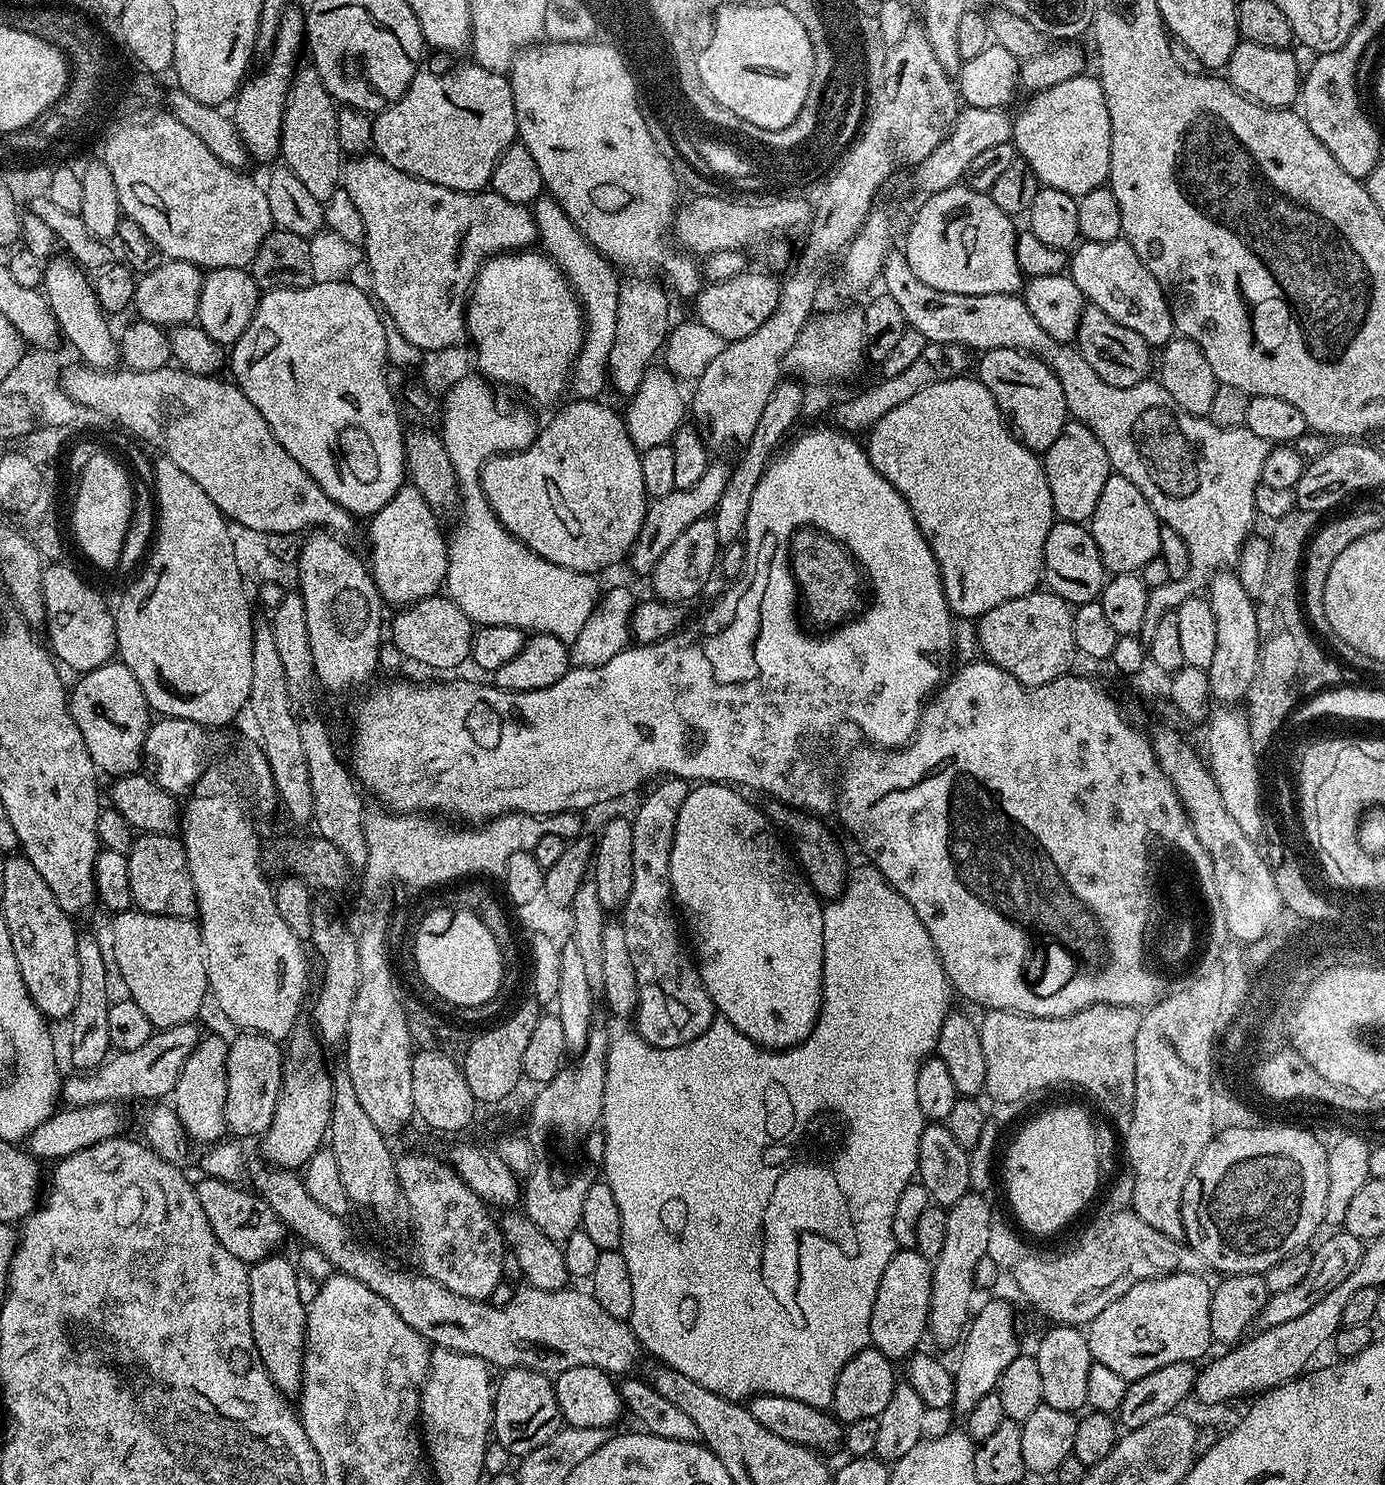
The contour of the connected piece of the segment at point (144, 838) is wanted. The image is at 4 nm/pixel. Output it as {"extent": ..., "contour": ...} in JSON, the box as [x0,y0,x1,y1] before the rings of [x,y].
{"extent":[126,832,197,920],"contour":[[[163,832],[137,835],[126,855],[130,872],[130,894],[133,905],[139,911],[183,920],[193,919],[197,915],[194,882],[188,869],[184,841],[179,835]]]}

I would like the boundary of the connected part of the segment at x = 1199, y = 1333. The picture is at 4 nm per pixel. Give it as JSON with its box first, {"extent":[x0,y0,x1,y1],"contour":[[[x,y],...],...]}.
{"extent":[1086,1272,1214,1382],"contour":[[[1172,1272],[1168,1276],[1143,1280],[1130,1286],[1126,1294],[1110,1302],[1110,1306],[1106,1306],[1106,1310],[1102,1310],[1102,1314],[1098,1314],[1098,1318],[1094,1318],[1092,1323],[1087,1325],[1086,1335],[1093,1361],[1114,1370],[1114,1374],[1119,1374],[1122,1379],[1129,1382],[1146,1378],[1146,1374],[1154,1374],[1154,1370],[1170,1366],[1170,1362],[1203,1361],[1209,1355],[1208,1347],[1213,1347],[1214,1344],[1210,1334],[1212,1288],[1203,1280],[1204,1278],[1200,1274]]]}

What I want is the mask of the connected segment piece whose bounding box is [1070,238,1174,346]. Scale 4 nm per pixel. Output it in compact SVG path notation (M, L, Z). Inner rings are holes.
M1084 240L1071 253L1070 275L1074 286L1082 290L1088 304L1098 306L1098 310L1106 310L1106 314L1110 314L1114 322L1122 322L1126 330L1142 334L1142 338L1149 346L1163 346L1173 339L1172 308L1168 305L1168 299L1164 297L1162 286L1158 286L1154 274L1150 274L1150 270L1142 266L1142 258L1134 254L1127 240Z

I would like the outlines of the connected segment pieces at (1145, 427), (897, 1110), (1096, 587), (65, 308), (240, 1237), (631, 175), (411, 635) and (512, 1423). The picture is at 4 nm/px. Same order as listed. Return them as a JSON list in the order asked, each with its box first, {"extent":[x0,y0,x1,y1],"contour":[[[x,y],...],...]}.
[{"extent":[882,250,1270,610],"contour":[[[900,250],[889,252],[888,257],[885,258],[882,273],[883,284],[883,291],[898,302],[907,327],[918,330],[918,334],[925,336],[929,344],[961,344],[961,346],[969,350],[975,350],[977,348],[977,353],[980,354],[989,352],[995,348],[1019,348],[1022,352],[1035,354],[1039,360],[1046,362],[1046,366],[1050,366],[1050,370],[1054,370],[1058,382],[1062,382],[1062,394],[1066,394],[1066,406],[1068,407],[1069,417],[1080,421],[1081,424],[1085,424],[1090,430],[1094,430],[1094,438],[1098,438],[1098,442],[1102,442],[1102,447],[1106,450],[1106,454],[1110,458],[1113,473],[1122,478],[1130,478],[1130,482],[1134,482],[1134,486],[1138,486],[1138,490],[1142,490],[1142,494],[1146,494],[1146,502],[1150,502],[1150,506],[1154,510],[1156,517],[1160,519],[1161,525],[1170,530],[1178,530],[1178,534],[1182,534],[1182,542],[1186,542],[1186,546],[1190,550],[1190,574],[1181,580],[1170,580],[1164,589],[1164,595],[1171,600],[1171,609],[1177,610],[1187,599],[1197,595],[1198,590],[1196,590],[1196,587],[1199,584],[1200,587],[1207,585],[1213,574],[1221,570],[1231,569],[1236,561],[1239,560],[1244,541],[1248,539],[1250,533],[1253,531],[1252,523],[1258,520],[1256,487],[1261,484],[1262,462],[1266,462],[1266,454],[1270,447],[1265,440],[1258,438],[1258,434],[1254,434],[1249,428],[1243,426],[1238,428],[1220,428],[1218,425],[1212,423],[1211,419],[1197,418],[1190,415],[1186,410],[1182,410],[1182,406],[1178,406],[1178,402],[1174,402],[1174,398],[1170,398],[1170,394],[1166,394],[1166,390],[1155,379],[1149,378],[1143,380],[1129,388],[1119,388],[1118,386],[1110,386],[1110,382],[1102,382],[1102,378],[1098,378],[1098,374],[1094,374],[1090,362],[1086,362],[1086,358],[1082,358],[1079,348],[1073,346],[1071,343],[1054,339],[1050,334],[1046,334],[1046,330],[1042,330],[1042,326],[1038,326],[1038,318],[1034,318],[1034,314],[1030,314],[1026,302],[1019,295],[950,294],[946,290],[934,290],[934,286],[926,286],[926,282],[922,282],[922,278],[918,278],[918,274],[914,274],[914,270],[910,270],[910,262],[904,256],[903,251]]]},{"extent":[602,862,954,1410],"contour":[[[864,862],[864,865],[862,865],[862,866],[861,866],[861,868],[856,868],[856,867],[853,867],[853,868],[852,868],[852,869],[851,869],[851,872],[850,872],[850,879],[849,879],[849,881],[848,881],[848,883],[847,883],[847,884],[845,884],[845,886],[844,886],[844,892],[843,892],[843,893],[842,893],[842,894],[841,894],[841,896],[838,896],[838,897],[835,897],[835,898],[832,898],[832,899],[829,899],[829,900],[828,900],[828,901],[827,901],[827,903],[825,903],[825,904],[824,904],[824,905],[823,905],[823,910],[824,910],[824,917],[823,917],[823,918],[822,918],[822,942],[823,942],[823,943],[824,943],[824,997],[822,997],[822,998],[821,998],[821,1000],[820,1000],[820,1016],[819,1016],[819,1017],[818,1017],[818,1019],[817,1019],[817,1020],[816,1020],[816,1025],[815,1025],[815,1026],[814,1026],[814,1030],[813,1030],[813,1031],[812,1031],[812,1033],[810,1033],[810,1035],[808,1035],[808,1036],[807,1036],[807,1037],[806,1037],[806,1039],[804,1039],[804,1041],[802,1041],[802,1043],[800,1043],[800,1044],[796,1044],[796,1045],[795,1045],[795,1046],[793,1046],[793,1047],[792,1047],[792,1048],[782,1048],[782,1049],[779,1049],[779,1050],[773,1050],[773,1049],[771,1049],[771,1048],[761,1048],[761,1047],[759,1047],[759,1046],[758,1046],[758,1045],[756,1045],[756,1044],[755,1044],[755,1043],[754,1043],[754,1041],[752,1041],[752,1040],[751,1040],[751,1039],[750,1039],[750,1038],[746,1038],[746,1034],[742,1034],[742,1033],[741,1033],[741,1032],[739,1032],[739,1030],[737,1030],[737,1029],[736,1029],[736,1028],[735,1028],[735,1027],[734,1027],[734,1025],[732,1025],[732,1024],[731,1024],[731,1023],[730,1023],[730,1022],[729,1022],[729,1021],[728,1021],[728,1020],[726,1020],[726,1019],[723,1019],[723,1018],[716,1018],[716,1019],[713,1019],[713,1021],[712,1021],[712,1025],[711,1025],[711,1026],[709,1026],[709,1027],[708,1027],[708,1028],[707,1028],[707,1030],[705,1030],[705,1032],[703,1032],[703,1033],[702,1033],[702,1035],[701,1035],[701,1036],[699,1036],[699,1038],[698,1038],[698,1039],[696,1039],[696,1040],[695,1040],[695,1041],[694,1041],[694,1042],[690,1042],[690,1043],[689,1043],[689,1044],[683,1044],[683,1045],[682,1045],[682,1046],[678,1046],[678,1047],[677,1047],[677,1048],[654,1048],[654,1047],[653,1047],[653,1046],[652,1046],[652,1044],[651,1044],[651,1043],[650,1043],[650,1042],[646,1042],[646,1041],[645,1041],[645,1040],[643,1040],[643,1039],[642,1039],[642,1037],[640,1037],[640,1033],[639,1033],[639,1032],[637,1032],[637,1031],[635,1031],[635,1030],[629,1030],[629,1032],[624,1032],[624,1033],[622,1033],[622,1034],[621,1034],[621,1036],[616,1036],[616,1035],[613,1035],[613,1036],[612,1036],[612,1037],[611,1037],[611,1039],[609,1039],[609,1041],[608,1041],[608,1057],[607,1057],[607,1058],[606,1058],[606,1078],[605,1078],[605,1079],[604,1079],[604,1115],[603,1115],[603,1117],[602,1117],[602,1157],[603,1157],[603,1156],[604,1156],[604,1176],[602,1176],[602,1180],[603,1180],[603,1183],[606,1183],[606,1184],[608,1184],[608,1185],[609,1185],[609,1186],[610,1186],[610,1190],[614,1190],[614,1199],[615,1199],[615,1200],[617,1200],[617,1202],[618,1202],[618,1210],[619,1210],[619,1211],[620,1211],[620,1213],[621,1213],[621,1214],[622,1214],[622,1242],[621,1242],[621,1243],[620,1243],[620,1247],[619,1247],[619,1249],[618,1249],[618,1251],[620,1251],[620,1253],[622,1253],[622,1255],[623,1255],[623,1256],[624,1256],[624,1257],[625,1257],[625,1258],[626,1258],[626,1267],[628,1267],[628,1268],[629,1268],[629,1270],[630,1270],[630,1282],[631,1282],[631,1284],[632,1284],[632,1285],[634,1285],[634,1306],[633,1306],[633,1307],[632,1307],[632,1314],[631,1314],[631,1317],[630,1317],[630,1327],[631,1327],[631,1330],[632,1330],[632,1333],[633,1333],[633,1334],[634,1334],[634,1335],[635,1335],[635,1336],[636,1336],[636,1342],[637,1342],[637,1344],[639,1344],[639,1345],[640,1345],[640,1347],[641,1347],[641,1349],[643,1349],[643,1351],[644,1351],[644,1352],[645,1352],[645,1353],[648,1353],[648,1352],[653,1352],[653,1354],[654,1354],[654,1355],[656,1355],[656,1357],[655,1357],[655,1359],[656,1359],[656,1360],[657,1360],[657,1361],[659,1361],[659,1363],[662,1363],[662,1364],[666,1364],[666,1365],[668,1365],[668,1367],[669,1367],[669,1368],[673,1368],[673,1369],[674,1369],[674,1370],[678,1370],[678,1374],[686,1374],[686,1378],[690,1378],[690,1379],[692,1379],[692,1381],[693,1381],[693,1382],[698,1382],[698,1386],[706,1386],[706,1390],[714,1390],[714,1394],[718,1394],[718,1395],[719,1395],[719,1396],[721,1396],[721,1397],[722,1397],[722,1398],[726,1398],[726,1399],[727,1399],[727,1400],[734,1400],[734,1401],[737,1401],[737,1402],[744,1402],[744,1401],[747,1401],[747,1400],[748,1400],[748,1399],[749,1399],[749,1398],[751,1398],[751,1397],[754,1397],[754,1396],[758,1396],[758,1395],[761,1395],[761,1394],[763,1394],[763,1395],[766,1395],[766,1396],[785,1396],[785,1397],[786,1397],[786,1398],[794,1398],[794,1399],[795,1399],[795,1400],[801,1400],[801,1401],[802,1401],[802,1402],[806,1402],[806,1406],[814,1406],[814,1407],[815,1407],[815,1408],[822,1408],[822,1409],[825,1409],[825,1410],[828,1410],[828,1409],[831,1409],[831,1406],[832,1406],[832,1399],[833,1399],[833,1398],[834,1398],[834,1386],[835,1386],[835,1385],[836,1385],[836,1379],[837,1379],[837,1378],[838,1378],[838,1374],[839,1374],[839,1373],[840,1373],[840,1371],[841,1371],[841,1370],[842,1370],[842,1366],[846,1366],[846,1362],[850,1362],[850,1358],[854,1358],[854,1354],[858,1354],[858,1353],[859,1353],[859,1352],[861,1352],[861,1351],[862,1351],[862,1349],[864,1349],[864,1348],[867,1348],[867,1347],[869,1347],[869,1345],[871,1345],[871,1342],[872,1342],[872,1339],[871,1339],[871,1338],[870,1338],[870,1310],[874,1310],[874,1294],[878,1294],[878,1282],[882,1282],[882,1274],[883,1274],[883,1273],[884,1273],[884,1272],[885,1272],[885,1270],[886,1270],[886,1266],[890,1266],[890,1258],[891,1258],[891,1257],[892,1257],[892,1256],[893,1256],[893,1255],[894,1255],[894,1253],[895,1253],[895,1252],[897,1252],[897,1250],[898,1250],[898,1249],[897,1249],[897,1246],[896,1246],[896,1239],[895,1239],[895,1238],[894,1238],[894,1206],[898,1206],[898,1198],[899,1198],[899,1197],[900,1197],[900,1195],[901,1195],[901,1194],[902,1194],[902,1190],[904,1190],[904,1189],[905,1189],[905,1188],[906,1188],[906,1186],[907,1186],[907,1185],[908,1185],[908,1184],[910,1184],[910,1183],[913,1183],[913,1180],[914,1180],[914,1177],[915,1177],[915,1176],[916,1176],[916,1175],[917,1175],[917,1171],[916,1171],[916,1167],[917,1167],[917,1166],[918,1166],[918,1142],[919,1142],[919,1141],[920,1141],[920,1138],[921,1138],[921,1132],[922,1132],[922,1130],[923,1130],[923,1129],[924,1129],[924,1125],[925,1125],[925,1123],[926,1123],[926,1121],[925,1121],[925,1119],[924,1119],[924,1115],[923,1115],[923,1114],[922,1114],[922,1113],[920,1113],[920,1111],[919,1111],[919,1110],[918,1110],[918,1084],[917,1084],[917,1082],[918,1082],[918,1070],[919,1070],[919,1069],[920,1069],[920,1063],[922,1063],[922,1062],[923,1062],[923,1060],[927,1060],[927,1059],[928,1059],[928,1057],[929,1057],[929,1056],[931,1056],[931,1055],[933,1055],[933,1053],[935,1053],[935,1051],[936,1051],[936,1043],[937,1043],[937,1042],[938,1042],[938,1034],[939,1034],[939,1033],[940,1033],[940,1031],[941,1031],[941,1030],[942,1030],[942,1026],[943,1026],[943,1025],[944,1025],[944,1019],[946,1019],[946,1017],[948,1017],[948,1014],[949,1014],[949,1011],[950,1011],[950,1005],[948,1005],[948,1003],[950,1003],[950,1002],[951,1002],[951,1000],[954,1000],[954,992],[953,992],[953,989],[952,989],[952,988],[951,988],[951,987],[950,987],[950,985],[949,985],[949,982],[948,982],[948,975],[947,975],[947,974],[946,974],[946,973],[944,973],[944,964],[943,964],[943,962],[942,962],[942,961],[940,961],[940,955],[938,955],[938,954],[937,954],[937,953],[936,953],[936,947],[935,947],[935,946],[934,946],[934,942],[933,942],[933,941],[932,941],[932,939],[931,939],[931,938],[930,938],[930,934],[926,934],[926,926],[922,926],[922,918],[918,918],[918,914],[914,914],[914,906],[910,906],[910,902],[906,902],[906,898],[902,898],[902,894],[898,894],[898,890],[894,890],[894,886],[890,886],[890,882],[886,882],[886,878],[885,878],[885,877],[884,877],[884,876],[883,876],[883,874],[882,874],[882,873],[881,873],[881,872],[879,872],[879,870],[877,870],[877,868],[874,868],[874,867],[872,867],[872,865],[871,865],[871,863],[868,863],[868,862]]]},{"extent":[1043,519,1106,606],"contour":[[[1057,519],[1053,522],[1050,534],[1046,534],[1043,583],[1057,596],[1061,596],[1069,606],[1075,606],[1099,600],[1105,579],[1106,569],[1102,554],[1098,554],[1098,546],[1091,531],[1084,524],[1075,524],[1069,520]]]},{"extent":[42,255,118,369],"contour":[[[53,255],[45,263],[42,285],[44,298],[48,301],[48,309],[54,314],[60,335],[65,341],[72,343],[73,350],[84,359],[81,361],[87,367],[115,369],[118,364],[118,340],[114,335],[114,328],[112,332],[108,325],[109,317],[98,306],[96,295],[92,293],[91,279],[75,260],[61,256]]]},{"extent":[194,1178,286,1266],"contour":[[[200,1178],[200,1181],[197,1179],[194,1187],[198,1194],[198,1202],[202,1202],[202,1211],[205,1212],[218,1242],[222,1242],[222,1246],[226,1246],[226,1250],[230,1250],[234,1258],[251,1266],[279,1249],[276,1247],[283,1242],[284,1236],[286,1237],[284,1223],[255,1191],[247,1187],[236,1188],[240,1186],[226,1180],[211,1178]]]},{"extent":[510,42,702,297],"contour":[[[537,42],[523,48],[512,59],[510,83],[519,143],[530,150],[534,162],[538,162],[545,189],[566,210],[581,234],[617,269],[629,268],[632,271],[629,273],[640,278],[659,278],[673,293],[695,297],[702,287],[701,269],[691,255],[670,242],[673,217],[678,210],[670,206],[669,160],[662,162],[660,156],[655,156],[655,147],[646,138],[644,124],[638,123],[632,80],[628,80],[624,64],[616,60],[616,52],[595,42]]]},{"extent":[390,595,474,668],"contour":[[[447,595],[428,596],[416,604],[401,607],[397,612],[400,613],[390,620],[391,643],[405,661],[413,660],[428,668],[456,668],[459,664],[469,663],[474,625]]]},{"extent":[492,1368,562,1458],"contour":[[[505,1368],[494,1384],[492,1430],[495,1443],[506,1446],[513,1457],[523,1458],[538,1446],[550,1442],[562,1421],[553,1381],[534,1368]]]}]

